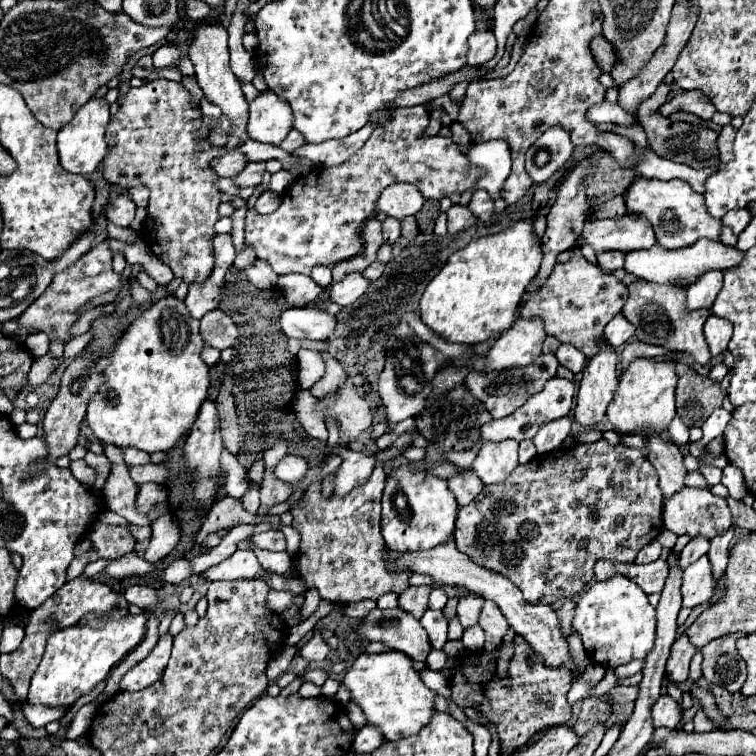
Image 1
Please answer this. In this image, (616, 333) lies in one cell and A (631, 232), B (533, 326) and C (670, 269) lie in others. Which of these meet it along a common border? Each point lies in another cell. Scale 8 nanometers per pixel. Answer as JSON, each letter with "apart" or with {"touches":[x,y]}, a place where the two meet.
{"A":"apart","B":"apart","C":"apart"}

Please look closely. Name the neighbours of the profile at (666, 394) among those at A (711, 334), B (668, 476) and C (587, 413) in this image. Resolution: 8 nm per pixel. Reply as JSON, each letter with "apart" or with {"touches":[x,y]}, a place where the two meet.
{"A":"apart","B":{"touches":[654,435]},"C":{"touches":[612,398]}}

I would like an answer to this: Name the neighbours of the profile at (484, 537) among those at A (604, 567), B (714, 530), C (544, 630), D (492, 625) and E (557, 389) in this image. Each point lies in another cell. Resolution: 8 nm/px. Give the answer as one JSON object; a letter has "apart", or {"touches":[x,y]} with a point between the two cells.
{"A":{"touches":[595,563]},"B":{"touches":[661,514]},"C":{"touches":[497,572]},"D":"apart","E":"apart"}

